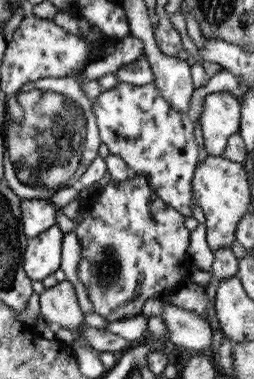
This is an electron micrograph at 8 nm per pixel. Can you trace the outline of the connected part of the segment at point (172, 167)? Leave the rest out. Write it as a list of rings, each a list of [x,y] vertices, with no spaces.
[[[118,83],[114,88],[101,91],[92,103],[99,140],[107,146],[108,155],[121,158],[131,174],[145,177],[155,196],[184,218],[191,217],[190,182],[197,166],[193,122],[202,110],[204,97],[210,93],[207,84],[195,89],[188,110],[177,112],[152,83],[144,86]]]

